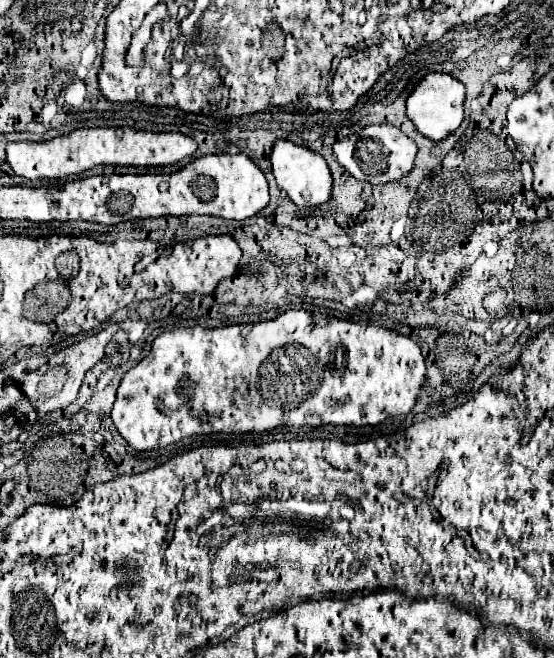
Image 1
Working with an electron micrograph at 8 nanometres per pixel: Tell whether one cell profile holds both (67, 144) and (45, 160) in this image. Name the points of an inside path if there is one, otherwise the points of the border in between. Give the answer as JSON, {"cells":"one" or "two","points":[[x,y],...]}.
{"cells":"one","points":[[57,156]]}

